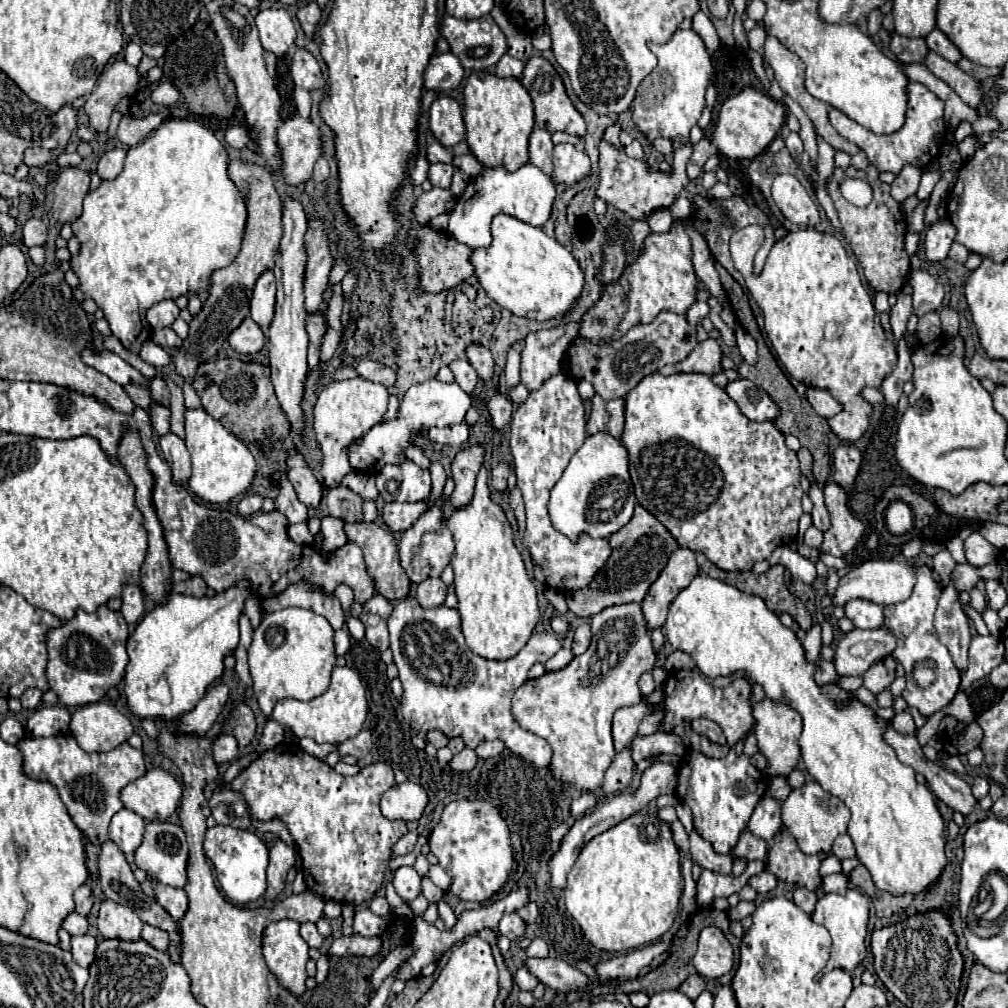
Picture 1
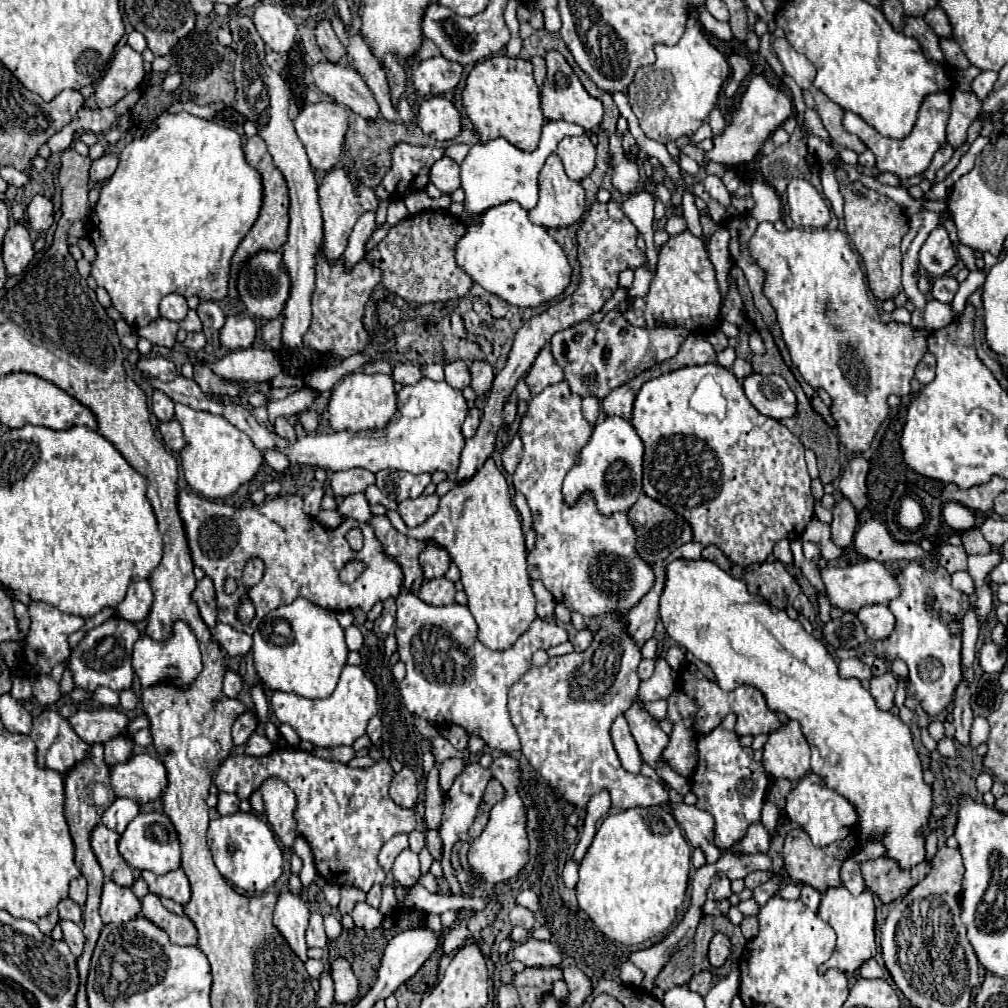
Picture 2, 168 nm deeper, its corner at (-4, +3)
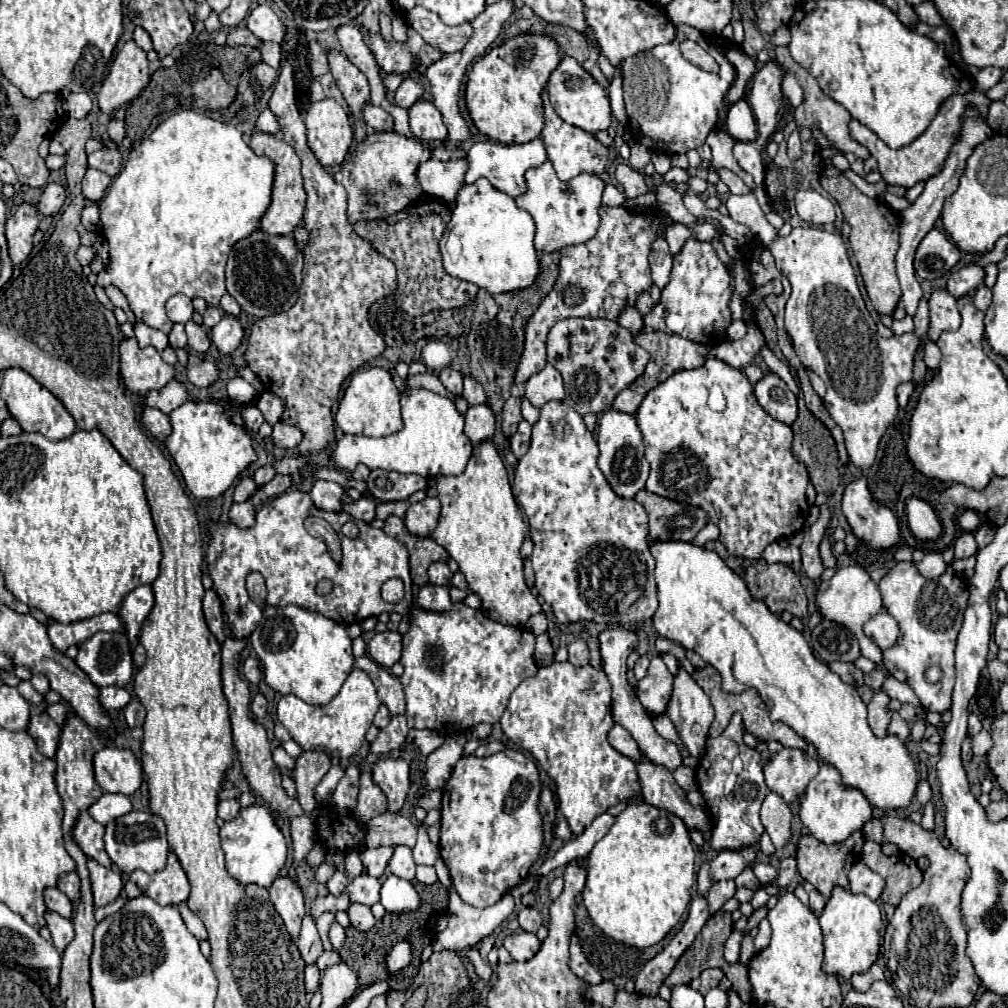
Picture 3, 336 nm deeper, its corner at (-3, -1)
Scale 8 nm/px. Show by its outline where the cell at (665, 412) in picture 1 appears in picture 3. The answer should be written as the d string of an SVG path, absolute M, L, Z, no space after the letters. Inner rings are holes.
M712 356L702 368L680 370L644 396L636 420L650 462L646 490L674 502L702 508L708 514L708 522L720 528L718 540L726 546L728 554L758 560L768 544L790 538L804 528L810 512L806 500L810 478L804 462L792 454L792 430L770 418L758 406L752 384L740 370Z

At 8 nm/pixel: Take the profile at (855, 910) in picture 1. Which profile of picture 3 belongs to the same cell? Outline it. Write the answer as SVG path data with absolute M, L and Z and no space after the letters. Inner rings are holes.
M836 886L830 900L820 914L820 926L824 934L824 964L826 974L850 978L856 972L866 972L880 952L880 908L868 896L854 896L850 890Z

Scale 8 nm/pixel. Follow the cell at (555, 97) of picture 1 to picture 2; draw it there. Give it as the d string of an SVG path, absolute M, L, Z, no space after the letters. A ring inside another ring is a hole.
M551 50L545 56L545 60L547 60L547 78L545 78L545 84L541 88L541 106L543 106L545 118L575 122L575 124L581 124L585 128L599 126L601 120L603 120L603 104L601 104L601 100L593 98L583 88L583 84L579 82L577 74L567 64L567 60L563 58L563 54L559 54L557 50Z

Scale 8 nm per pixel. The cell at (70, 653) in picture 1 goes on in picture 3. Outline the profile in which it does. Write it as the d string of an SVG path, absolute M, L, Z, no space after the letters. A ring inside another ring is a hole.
M96 632L78 646L74 660L94 686L124 688L132 680L132 652L126 632Z

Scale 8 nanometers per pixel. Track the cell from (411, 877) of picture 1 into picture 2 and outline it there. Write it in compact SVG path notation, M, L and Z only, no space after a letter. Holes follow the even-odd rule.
M409 848L403 850L395 862L393 862L393 876L395 882L401 886L413 886L419 878L419 858L415 852L411 852Z

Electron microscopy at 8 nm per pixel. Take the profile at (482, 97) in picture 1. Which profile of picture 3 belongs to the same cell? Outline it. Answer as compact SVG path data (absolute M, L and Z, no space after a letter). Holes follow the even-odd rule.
M518 36L478 58L466 82L466 108L474 126L502 144L528 144L544 128L540 92L560 62L560 48L548 36Z

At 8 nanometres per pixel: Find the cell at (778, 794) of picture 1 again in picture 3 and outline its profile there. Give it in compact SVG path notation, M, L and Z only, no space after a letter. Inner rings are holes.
M720 880L720 882L714 882L710 892L708 892L708 906L710 906L710 912L716 914L722 904L726 900L730 900L734 896L734 880Z

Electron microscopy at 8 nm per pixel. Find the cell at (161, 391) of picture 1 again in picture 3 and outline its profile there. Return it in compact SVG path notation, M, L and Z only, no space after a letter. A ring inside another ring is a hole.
M136 338L120 344L120 372L126 388L136 396L160 390L176 376L174 366L166 364L156 348L140 348Z

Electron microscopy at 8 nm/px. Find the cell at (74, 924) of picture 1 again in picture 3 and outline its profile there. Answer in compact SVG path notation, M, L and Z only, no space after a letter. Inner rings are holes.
M48 888L44 892L46 898L46 906L52 912L58 912L64 918L72 918L72 902L68 900L68 896L64 896L64 892L60 892L58 888Z

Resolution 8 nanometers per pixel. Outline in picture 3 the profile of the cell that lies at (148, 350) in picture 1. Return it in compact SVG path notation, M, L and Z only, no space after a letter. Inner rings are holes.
M136 324L134 326L134 332L136 332L136 340L138 340L138 344L142 346L142 348L146 348L146 346L154 346L156 350L164 350L166 346L168 346L168 338L162 334L162 332L156 332L154 328L148 328L146 324Z

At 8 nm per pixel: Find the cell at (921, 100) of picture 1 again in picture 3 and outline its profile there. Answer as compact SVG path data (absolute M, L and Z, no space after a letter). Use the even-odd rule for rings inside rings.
M968 92L968 94L962 94L962 96L950 96L942 102L936 118L930 122L930 126L924 130L924 134L920 134L912 144L904 146L904 148L898 148L898 150L892 150L888 148L872 130L868 130L864 124L860 124L858 120L852 120L850 122L850 136L860 142L862 146L866 146L870 150L870 154L878 160L878 168L880 168L880 174L882 178L888 182L888 184L898 184L898 186L904 186L904 188L912 188L916 182L920 180L928 180L932 176L936 176L946 160L946 154L952 146L952 142L956 140L956 134L958 134L958 128L960 128L960 120L962 120L962 114L964 114L964 108L966 104L976 104L978 110L982 114L988 112L988 106L990 106L990 100L986 98L986 94L982 92Z

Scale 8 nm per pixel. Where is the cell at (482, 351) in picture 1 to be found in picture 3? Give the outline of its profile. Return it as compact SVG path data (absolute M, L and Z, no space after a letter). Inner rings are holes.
M472 376L464 378L464 392L462 392L462 396L468 400L470 406L486 402L486 392L484 392L482 384L478 380L474 380Z

